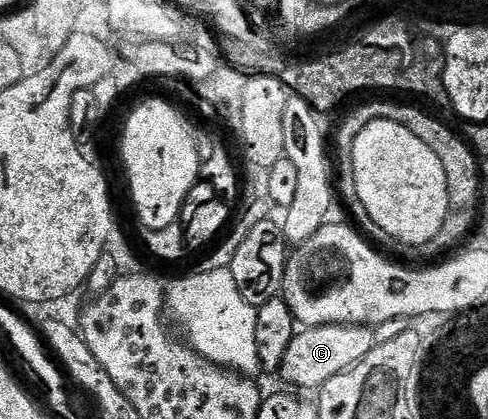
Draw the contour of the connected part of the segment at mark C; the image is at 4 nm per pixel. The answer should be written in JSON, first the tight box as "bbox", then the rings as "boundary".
{"bbox":[280,324,376,390],"boundary":[[[325,324],[315,328],[303,327],[295,331],[291,344],[284,351],[280,376],[291,384],[289,385],[291,389],[317,390],[332,378],[336,378],[336,374],[359,364],[374,349],[376,343],[374,332],[373,327],[364,324]]]}

